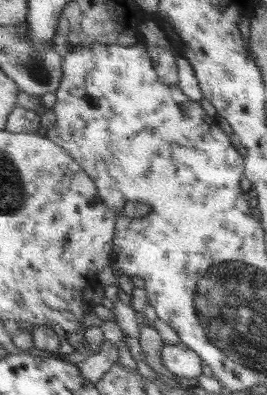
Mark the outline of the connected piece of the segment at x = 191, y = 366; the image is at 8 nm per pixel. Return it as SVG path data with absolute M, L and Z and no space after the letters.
M183 342L175 345L164 344L161 349L161 362L172 377L193 379L203 372L202 357Z

